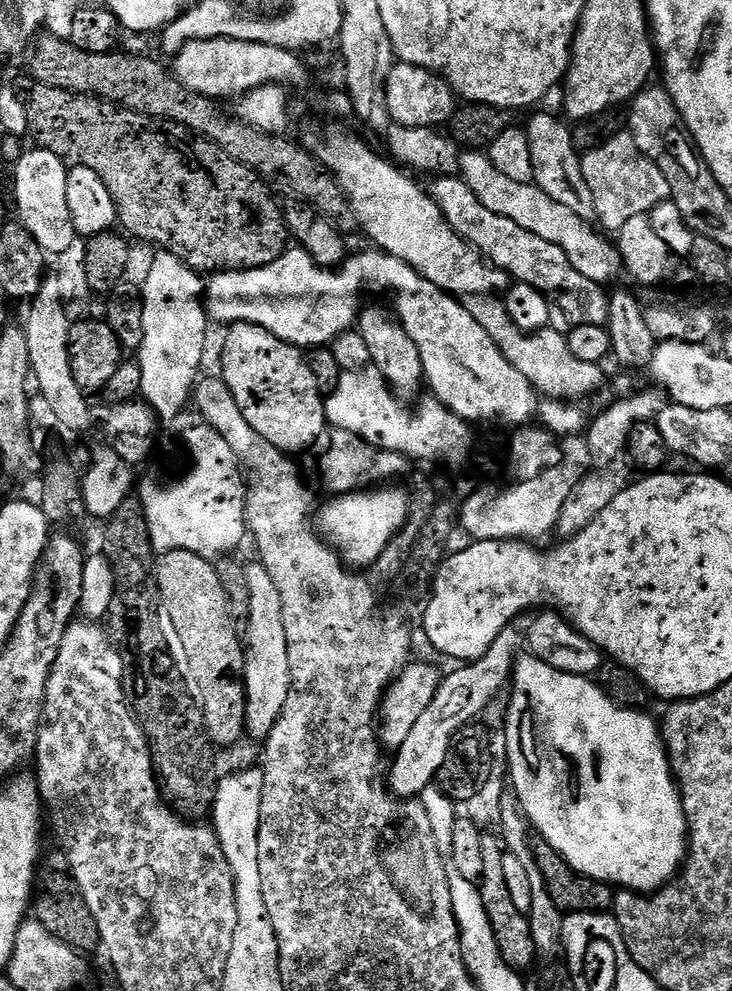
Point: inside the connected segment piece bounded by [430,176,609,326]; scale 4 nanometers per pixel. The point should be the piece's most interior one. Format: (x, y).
(530, 260)

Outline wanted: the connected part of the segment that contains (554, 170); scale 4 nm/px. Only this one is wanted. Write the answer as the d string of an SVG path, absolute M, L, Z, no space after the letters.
M540 112L537 116L530 117L528 124L526 123L530 159L534 161L534 183L543 192L550 194L554 202L562 202L562 206L566 206L566 210L574 210L578 218L592 222L596 220L594 194L590 194L590 186L586 186L580 165L582 156L579 151L576 153L572 132L567 128L569 125L561 120L548 112Z

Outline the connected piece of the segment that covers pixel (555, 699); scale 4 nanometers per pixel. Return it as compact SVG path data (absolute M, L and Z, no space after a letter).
M520 654L515 657L510 677L510 692L512 701L508 704L508 724L503 725L508 743L508 773L511 787L521 800L528 822L538 833L543 843L554 846L558 854L575 872L582 876L589 876L591 880L603 880L605 884L619 886L624 890L651 894L657 892L672 880L675 880L688 855L688 819L682 806L680 786L676 777L672 775L672 764L668 760L668 749L664 747L662 728L647 715L647 711L637 711L635 708L621 708L614 704L605 694L599 683L592 684L587 675L575 672L554 670L554 666L546 666L537 656Z

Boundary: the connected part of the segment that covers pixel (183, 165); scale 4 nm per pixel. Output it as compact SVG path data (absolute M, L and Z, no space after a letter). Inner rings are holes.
M36 84L33 89L32 97L29 95L26 100L28 106L28 130L31 139L36 139L35 143L39 147L45 148L47 152L53 152L65 164L81 168L93 168L97 174L103 176L106 186L116 203L119 227L121 229L126 228L124 230L129 237L135 238L137 236L138 239L145 240L148 244L157 244L155 246L157 249L174 254L188 268L193 268L194 271L201 274L245 272L251 268L261 268L270 262L274 262L279 256L289 251L290 233L288 223L284 221L284 208L282 204L276 201L275 194L277 195L277 193L270 187L269 181L244 164L239 164L234 158L230 158L230 154L223 152L212 140L207 140L205 136L200 136L197 132L191 132L186 126L175 124L173 120L158 120L150 116L141 116L138 112L128 111L127 108L109 106L99 98L78 98L77 93L67 92L61 88L48 88L44 84ZM107 132L113 132L116 135L116 144L104 137ZM128 132L137 132L140 137L128 144ZM115 164L117 173L108 172L108 168L114 167Z

